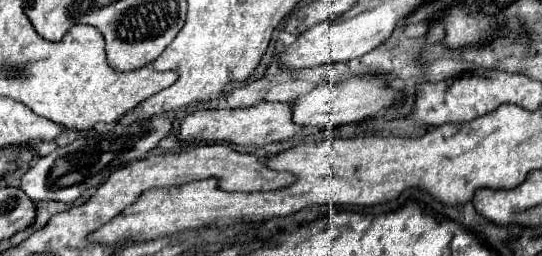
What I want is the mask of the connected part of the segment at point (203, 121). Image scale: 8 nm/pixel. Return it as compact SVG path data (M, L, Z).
M259 101L257 105L251 105L245 109L215 109L215 111L189 113L181 121L179 139L181 141L201 141L201 143L227 141L227 143L237 143L237 145L263 147L267 143L289 139L301 131L303 131L303 127L293 123L293 105L291 103Z

